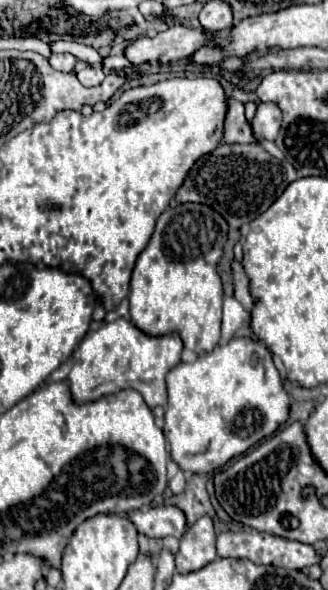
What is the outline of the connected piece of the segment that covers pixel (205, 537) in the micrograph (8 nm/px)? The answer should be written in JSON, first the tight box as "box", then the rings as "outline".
{"box":[176,518,216,572],"outline":[[[198,518],[196,524],[192,524],[188,532],[180,538],[180,550],[176,554],[176,572],[194,572],[216,560],[214,540],[216,536],[212,528],[212,518]]]}

